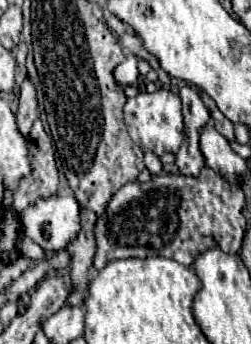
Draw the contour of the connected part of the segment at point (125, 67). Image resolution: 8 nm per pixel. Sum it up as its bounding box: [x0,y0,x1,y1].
[115,54,139,86]

